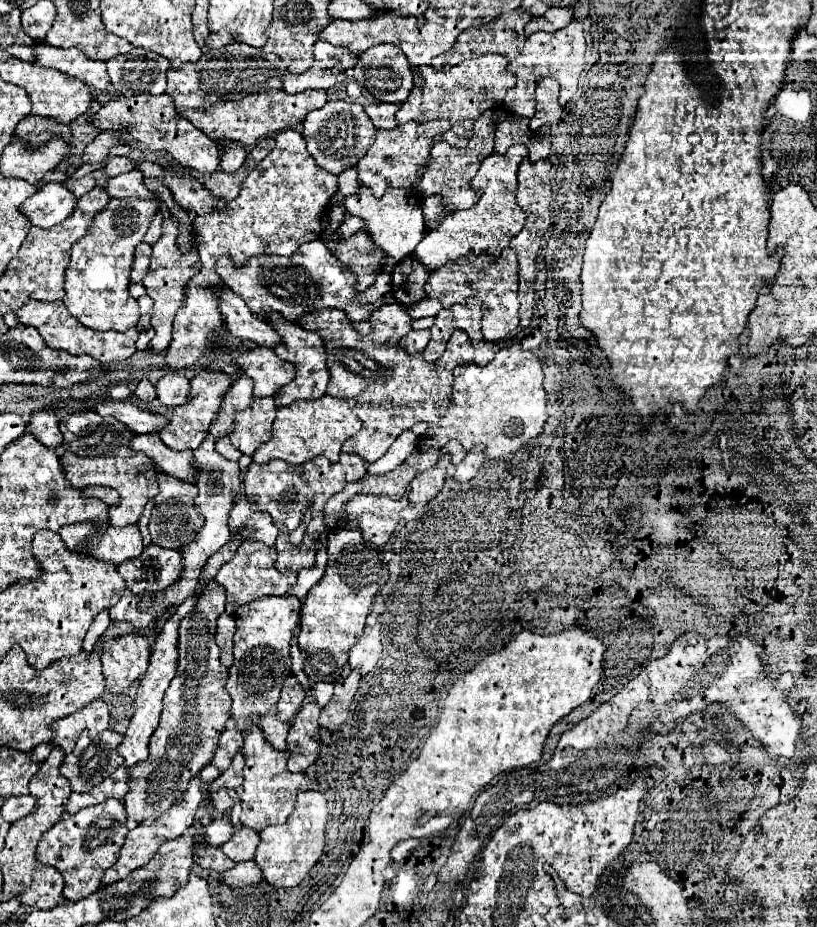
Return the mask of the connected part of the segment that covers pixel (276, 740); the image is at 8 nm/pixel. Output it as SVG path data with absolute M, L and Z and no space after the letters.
M276 712L265 714L265 716L257 718L255 724L261 728L265 740L267 740L273 748L277 748L277 750L285 750L285 748L287 748L285 738L287 738L287 732L289 732L289 724L281 722L281 720L277 718Z

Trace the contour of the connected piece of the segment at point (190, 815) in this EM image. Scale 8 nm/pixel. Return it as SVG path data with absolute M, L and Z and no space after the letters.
M197 774L197 776L189 782L189 788L185 790L185 796L181 796L181 800L179 800L177 804L173 804L173 808L169 808L169 812L165 812L165 816L161 816L161 820L155 820L151 826L143 824L143 826L137 826L137 828L129 830L127 840L125 840L125 844L123 844L123 848L121 848L119 860L115 862L115 866L111 866L111 868L105 872L105 880L103 880L105 886L107 886L107 884L113 884L113 880L125 878L125 876L127 876L129 872L133 872L135 868L145 866L145 864L153 858L153 854L159 850L159 846L161 846L163 842L181 836L181 834L193 824L195 812L197 812L201 800L203 800L203 792L201 792L199 784L201 784L201 774Z

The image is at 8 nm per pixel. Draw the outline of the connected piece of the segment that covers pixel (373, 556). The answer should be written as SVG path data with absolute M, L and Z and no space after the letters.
M335 530L327 540L327 568L323 578L307 592L299 612L299 648L305 652L305 674L311 682L333 682L339 678L339 670L347 664L349 650L357 644L365 628L367 610L371 608L371 596L375 596L385 580L389 580L389 568L381 564L381 548L363 540L359 530Z

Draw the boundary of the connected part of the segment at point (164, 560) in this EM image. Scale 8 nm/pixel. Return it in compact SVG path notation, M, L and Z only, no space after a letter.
M149 544L137 560L125 560L117 570L133 594L165 590L181 576L181 554Z

